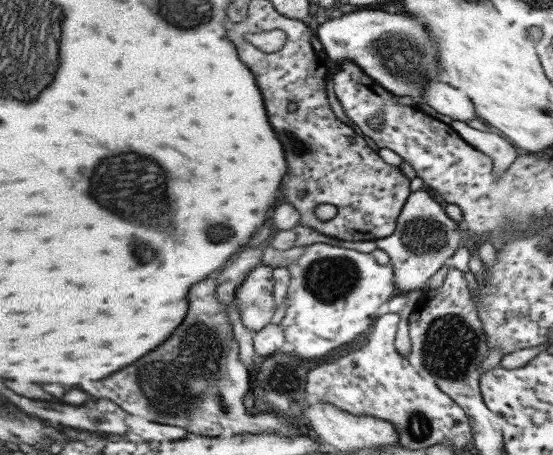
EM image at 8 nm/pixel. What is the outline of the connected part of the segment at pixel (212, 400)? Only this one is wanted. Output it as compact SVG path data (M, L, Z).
M206 277L189 288L188 312L180 326L172 332L172 336L164 344L160 344L160 348L154 348L152 352L148 352L140 360L136 360L134 364L114 372L110 378L96 380L96 382L84 382L80 388L94 398L108 398L108 400L116 402L130 414L142 414L142 416L152 414L150 418L160 424L180 426L180 428L186 428L188 432L200 434L200 436L224 436L224 434L234 436L234 434L244 434L244 432L246 434L280 432L284 436L295 437L296 429L293 429L290 422L282 416L269 413L251 416L244 412L242 396L250 388L250 376L247 366L238 357L238 343L234 339L232 325L226 316L227 306L222 305L214 295L216 284L214 278Z

